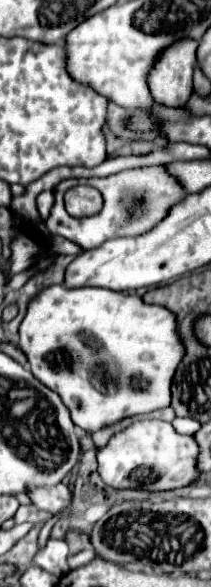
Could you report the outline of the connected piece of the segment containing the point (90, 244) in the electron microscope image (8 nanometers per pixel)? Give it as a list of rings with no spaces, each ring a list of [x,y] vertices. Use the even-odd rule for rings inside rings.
[[[142,167],[142,169],[130,169],[108,177],[90,177],[90,179],[66,179],[54,189],[54,207],[48,217],[46,227],[50,236],[62,236],[76,245],[80,245],[84,251],[90,251],[94,247],[100,247],[104,241],[114,237],[134,237],[150,231],[160,219],[164,219],[166,211],[182,201],[186,191],[180,187],[180,183],[166,173],[164,167]],[[76,185],[92,185],[98,189],[104,197],[102,213],[96,217],[86,219],[74,219],[64,209],[64,193],[70,187]]]

